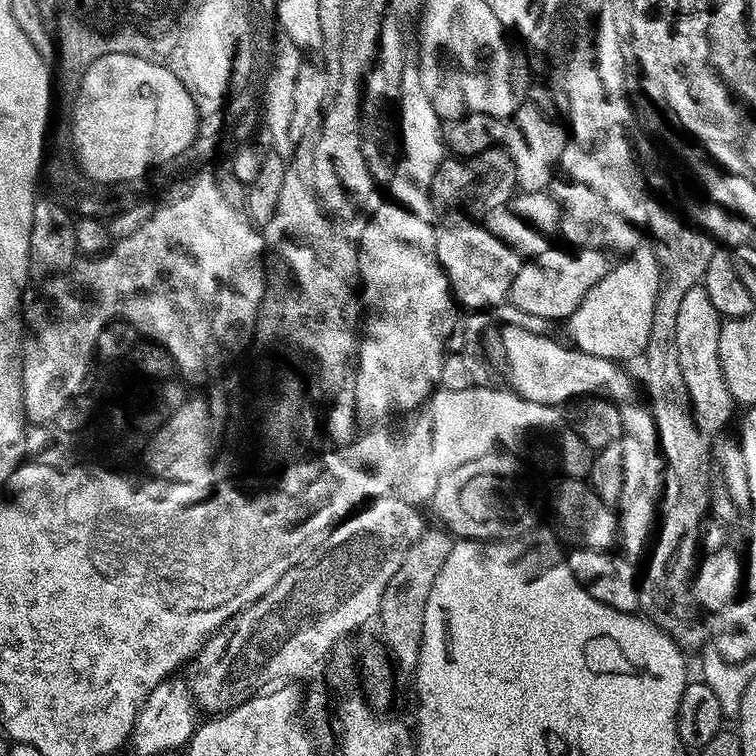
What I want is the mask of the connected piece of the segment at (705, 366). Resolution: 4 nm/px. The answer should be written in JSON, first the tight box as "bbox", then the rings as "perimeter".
{"bbox":[678,286,738,434],"perimeter":[[[703,286],[686,290],[682,298],[682,307],[678,310],[678,363],[682,366],[682,378],[686,378],[686,390],[690,394],[692,409],[696,412],[696,421],[700,431],[705,434],[720,432],[738,412],[736,400],[726,386],[722,374],[722,362],[718,358],[718,338],[722,317],[714,310],[710,294]]]}

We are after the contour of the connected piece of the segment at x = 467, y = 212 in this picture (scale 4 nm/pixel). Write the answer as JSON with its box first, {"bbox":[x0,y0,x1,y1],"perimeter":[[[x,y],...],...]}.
{"bbox":[432,147,517,222],"perimeter":[[[503,147],[488,148],[473,156],[445,158],[432,179],[432,206],[452,222],[479,222],[494,210],[505,207],[517,195],[516,171]]]}

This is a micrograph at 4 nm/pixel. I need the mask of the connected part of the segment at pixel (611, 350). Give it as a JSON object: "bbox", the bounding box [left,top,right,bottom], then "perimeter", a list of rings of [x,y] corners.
{"bbox":[567,246,662,362],"perimeter":[[[641,246],[627,253],[621,264],[613,263],[602,282],[598,282],[598,286],[582,298],[578,310],[568,316],[567,339],[571,347],[617,362],[629,362],[635,356],[636,359],[643,357],[662,279],[662,269],[655,251],[647,247]]]}

